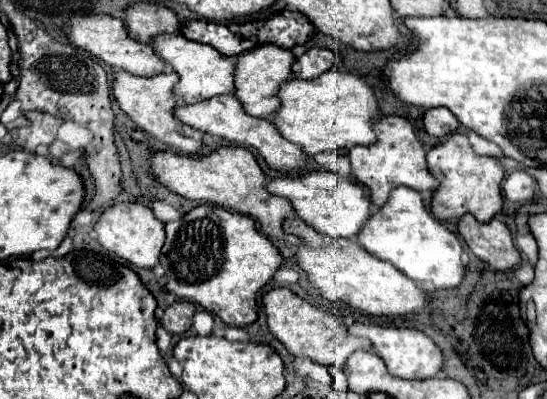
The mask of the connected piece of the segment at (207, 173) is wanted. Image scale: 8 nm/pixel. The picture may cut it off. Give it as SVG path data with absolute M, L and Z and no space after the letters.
M230 146L230 148L218 148L216 152L204 156L204 158L192 158L184 154L174 154L174 152L156 152L152 156L152 174L156 176L158 182L168 186L170 190L178 192L180 196L188 200L200 200L200 202L210 202L218 204L226 210L236 210L246 216L254 216L260 222L260 230L268 238L278 238L284 240L290 246L300 246L302 240L294 234L284 234L282 224L288 216L294 214L294 208L290 200L274 196L266 188L266 176L254 158L254 154L246 148L240 146Z

